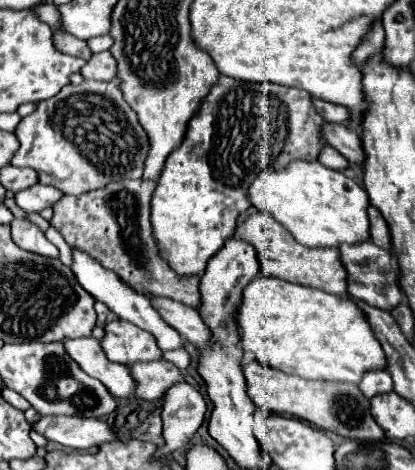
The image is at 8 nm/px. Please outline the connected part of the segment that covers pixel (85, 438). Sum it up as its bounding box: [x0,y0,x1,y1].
[32,416,114,450]

